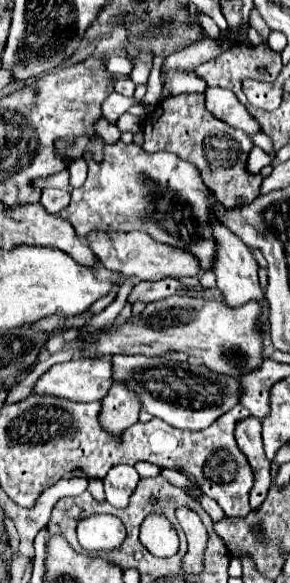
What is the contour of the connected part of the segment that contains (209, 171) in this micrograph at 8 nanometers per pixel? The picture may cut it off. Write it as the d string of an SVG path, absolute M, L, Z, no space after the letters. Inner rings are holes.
M178 94L178 96L168 96L158 102L158 106L144 118L142 122L142 132L144 132L144 144L142 148L146 152L158 152L158 150L168 150L178 154L182 160L192 162L200 174L202 182L220 198L220 202L228 208L240 206L240 202L252 202L252 198L258 196L258 188L262 182L260 174L252 174L246 168L248 154L252 150L250 138L242 132L236 130L218 118L214 118L206 106L204 106L204 96L202 94ZM240 174L240 192L232 192L230 186L234 176Z

